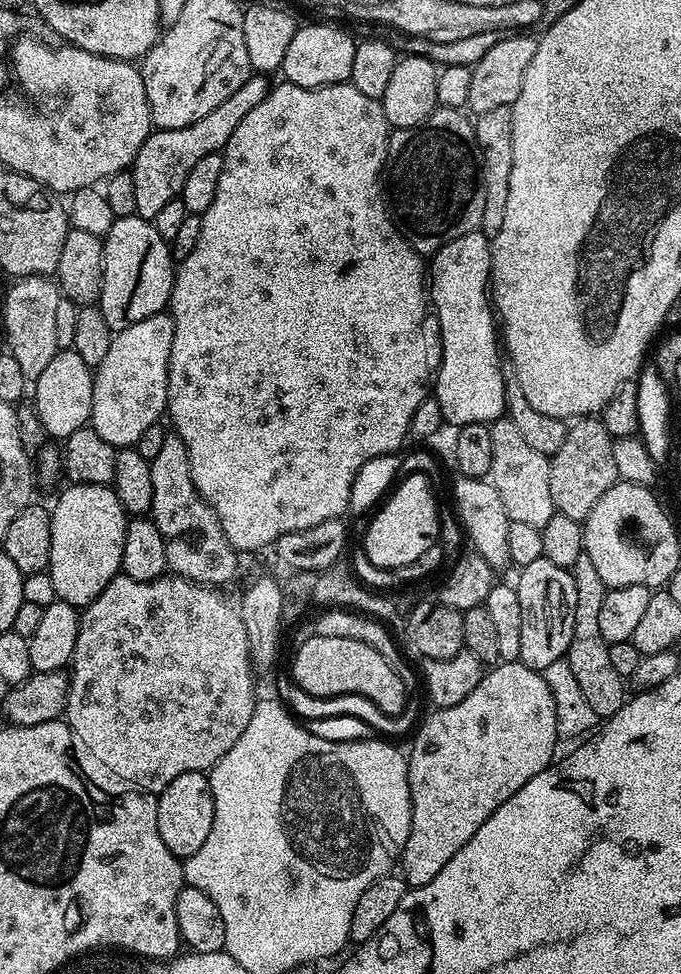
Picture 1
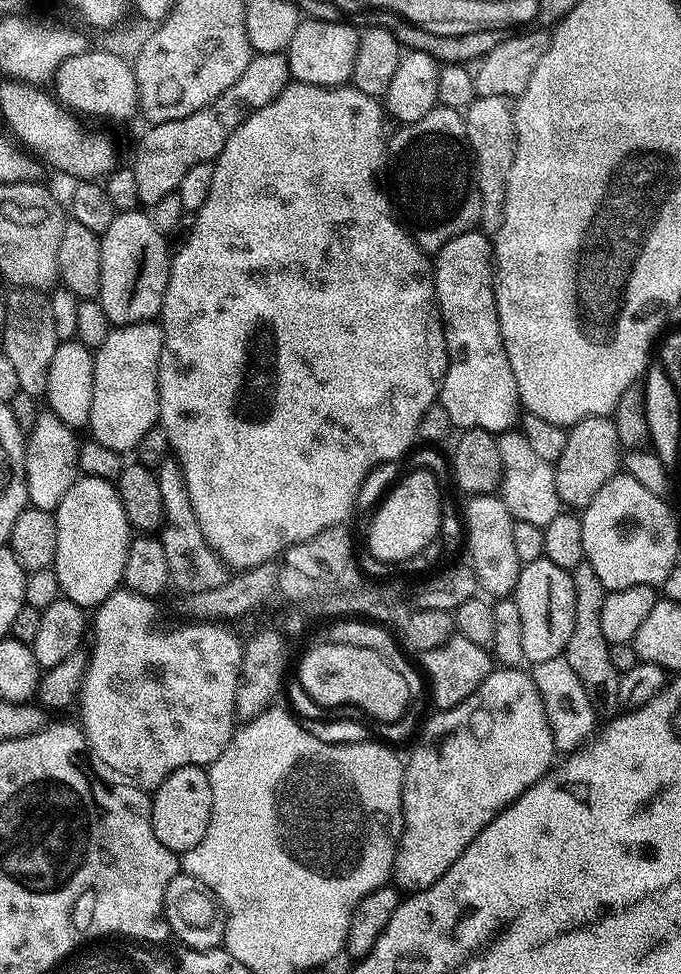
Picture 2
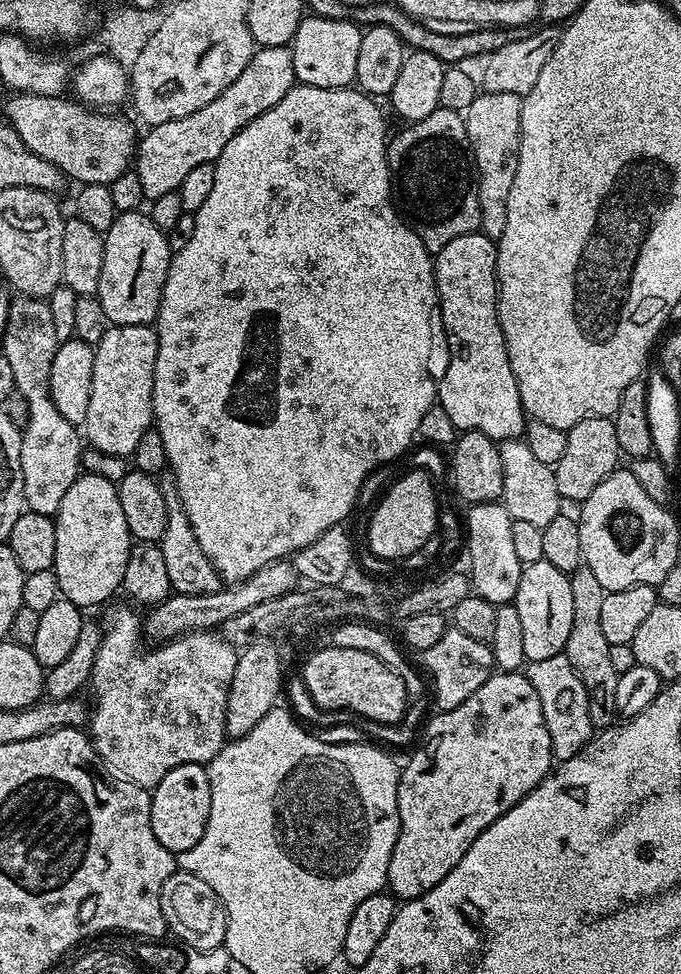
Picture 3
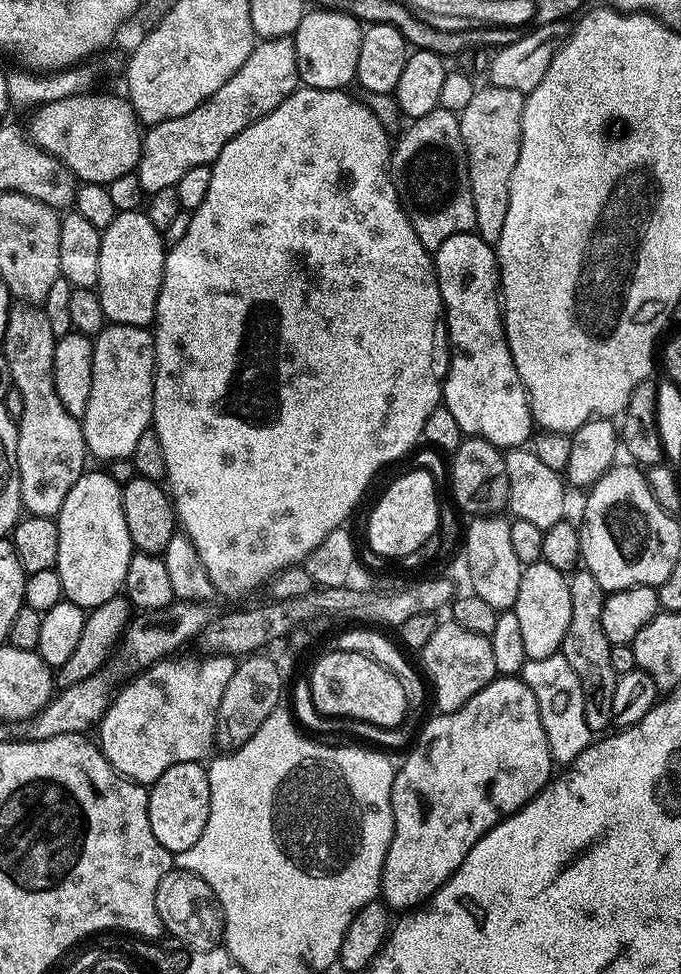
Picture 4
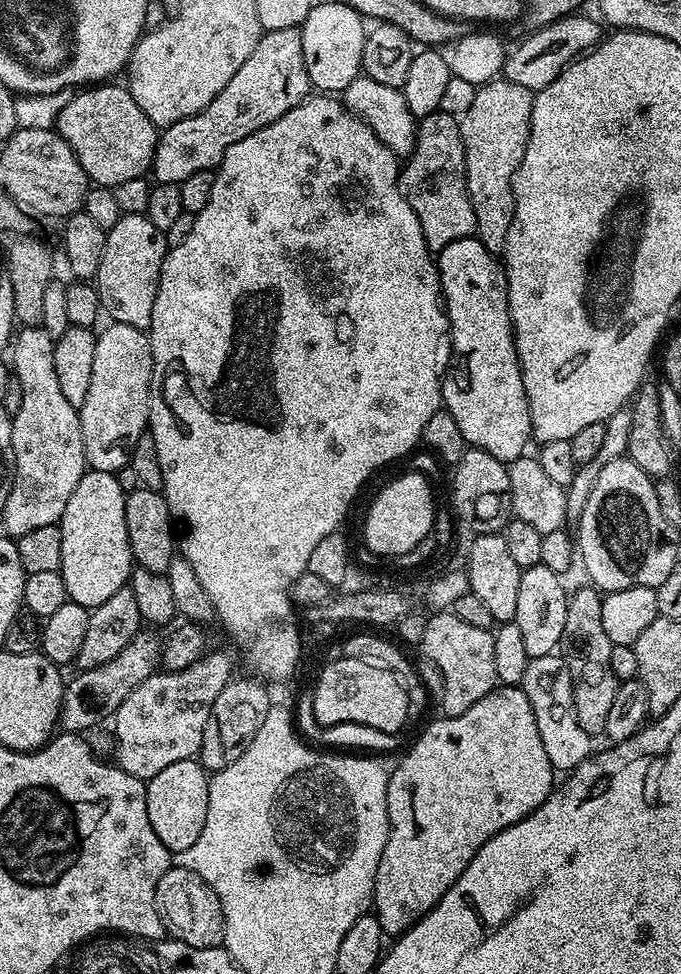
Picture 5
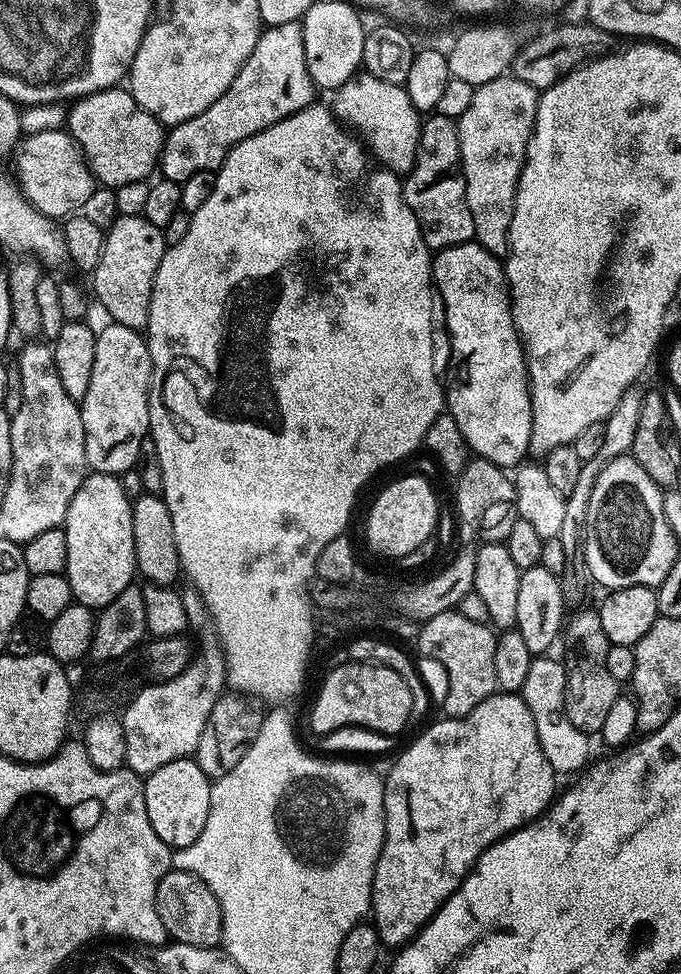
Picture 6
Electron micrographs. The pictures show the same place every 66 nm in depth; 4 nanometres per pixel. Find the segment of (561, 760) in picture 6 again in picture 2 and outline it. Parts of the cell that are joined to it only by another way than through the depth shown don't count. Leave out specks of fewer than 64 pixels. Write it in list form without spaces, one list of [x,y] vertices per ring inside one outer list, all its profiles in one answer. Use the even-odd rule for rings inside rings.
[[[562,654],[546,658],[546,662],[538,662],[531,669],[530,675],[542,698],[557,753],[567,754],[576,751],[598,728],[598,717],[586,694],[586,686],[578,682],[578,674],[574,674],[570,662]]]

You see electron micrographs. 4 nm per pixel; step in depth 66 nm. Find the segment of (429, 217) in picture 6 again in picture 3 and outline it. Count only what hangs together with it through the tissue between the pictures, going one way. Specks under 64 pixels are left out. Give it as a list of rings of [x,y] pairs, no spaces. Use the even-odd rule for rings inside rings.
[[[439,107],[434,110],[434,114],[426,114],[426,118],[411,121],[395,136],[396,133],[388,140],[388,171],[393,185],[398,189],[399,207],[407,223],[418,234],[422,246],[435,254],[443,250],[446,242],[454,242],[454,238],[462,238],[462,234],[477,231],[480,227],[480,203],[463,115]]]

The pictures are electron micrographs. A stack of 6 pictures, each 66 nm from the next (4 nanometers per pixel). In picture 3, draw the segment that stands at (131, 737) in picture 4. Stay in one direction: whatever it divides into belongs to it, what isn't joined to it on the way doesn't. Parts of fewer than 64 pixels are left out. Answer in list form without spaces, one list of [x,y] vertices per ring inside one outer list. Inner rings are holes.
[[[128,608],[113,614],[103,634],[90,681],[91,687],[96,687],[96,708],[94,704],[90,712],[90,739],[100,759],[115,775],[149,790],[162,782],[174,766],[207,765],[226,743],[224,711],[236,669],[237,649],[209,630],[187,632],[176,640],[152,646],[149,652],[140,652],[136,639],[142,636],[142,620]]]

